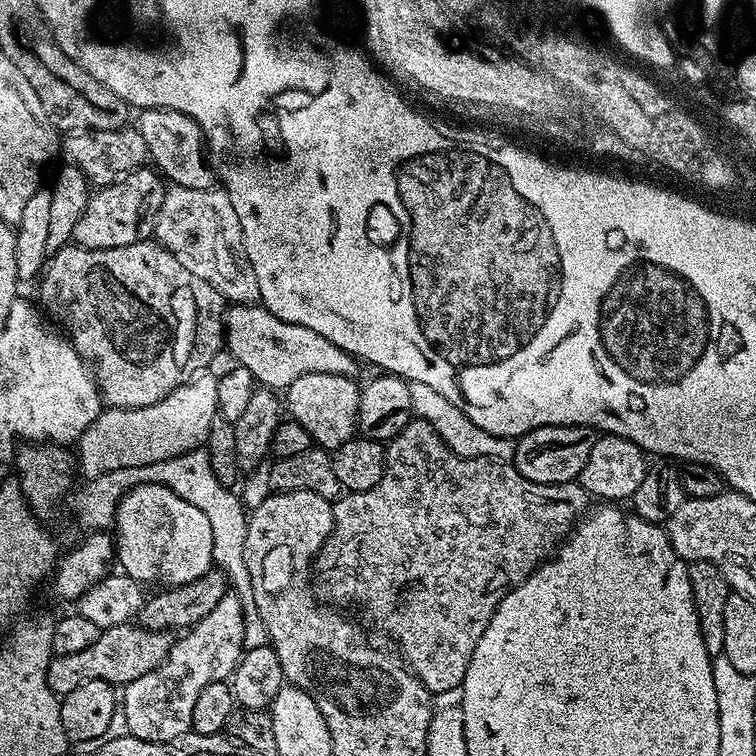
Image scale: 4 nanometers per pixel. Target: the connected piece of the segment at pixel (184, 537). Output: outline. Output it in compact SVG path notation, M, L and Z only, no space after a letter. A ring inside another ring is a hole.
M139 484L137 488L124 493L116 506L114 519L114 556L122 567L123 575L156 586L175 586L189 584L213 567L212 551L214 550L214 534L210 530L210 518L198 510L198 506L190 506L186 498L174 494L161 484Z

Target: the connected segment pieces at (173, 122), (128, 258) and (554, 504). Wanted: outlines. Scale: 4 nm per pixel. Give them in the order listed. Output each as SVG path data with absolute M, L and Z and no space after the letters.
M145 108L139 116L140 121L135 121L134 126L146 142L151 163L169 181L172 179L173 185L186 186L190 190L206 190L213 187L214 172L213 169L212 172L208 169L208 164L204 161L206 141L199 124L195 124L186 114L171 112L168 108Z
M151 239L140 240L136 244L121 248L81 248L79 244L69 242L63 248L51 253L39 284L40 300L48 307L47 315L57 316L68 327L67 335L78 350L78 354L83 356L89 365L94 366L96 383L100 385L103 403L108 408L141 408L166 398L178 386L188 383L193 375L192 368L198 367L200 360L206 359L207 356L218 355L220 348L222 352L226 344L226 301L223 294L214 290L210 282L188 270L178 258L174 258L174 254L170 254L170 250L164 248L163 244L153 242Z
M414 418L406 427L401 430L395 438L387 441L386 444L386 470L382 474L382 482L378 482L378 486L370 486L370 490L362 490L361 492L348 492L341 495L339 499L332 504L332 532L328 536L326 542L320 547L320 552L316 555L314 561L314 573L316 572L316 588L325 596L327 603L332 606L344 606L340 604L357 604L362 611L368 615L368 620L376 628L381 628L386 635L392 636L394 643L400 647L399 655L402 657L407 669L413 676L418 677L421 682L428 687L428 691L433 694L439 692L452 692L463 685L466 678L466 670L470 666L470 658L474 654L474 650L478 646L478 638L482 638L482 634L486 634L486 626L490 626L490 618L494 618L496 607L502 602L502 598L506 598L506 594L510 594L513 588L516 588L522 582L526 582L528 575L545 563L557 551L558 545L571 533L574 525L589 511L590 497L586 489L578 482L570 484L539 484L538 482L530 482L530 478L522 478L522 474L518 474L515 466L508 462L498 460L485 460L483 458L473 458L470 456L456 456L446 446L446 442L442 442L442 438L434 430L434 426L430 426L430 422Z

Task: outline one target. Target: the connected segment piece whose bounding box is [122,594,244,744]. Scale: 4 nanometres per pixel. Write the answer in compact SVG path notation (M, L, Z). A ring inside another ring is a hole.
M229 594L206 614L191 629L183 633L182 640L177 639L168 651L168 656L150 674L142 674L142 678L134 678L134 682L123 685L122 707L126 714L128 735L142 738L146 742L170 744L187 736L194 718L194 705L198 694L210 686L210 682L227 681L237 668L241 667L240 655L244 652L244 604L235 594Z

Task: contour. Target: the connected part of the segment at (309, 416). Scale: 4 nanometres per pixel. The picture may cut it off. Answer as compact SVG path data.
M302 374L302 378L294 378L286 390L287 415L310 434L313 445L334 450L358 432L356 419L361 385L356 382L353 377L338 374Z

